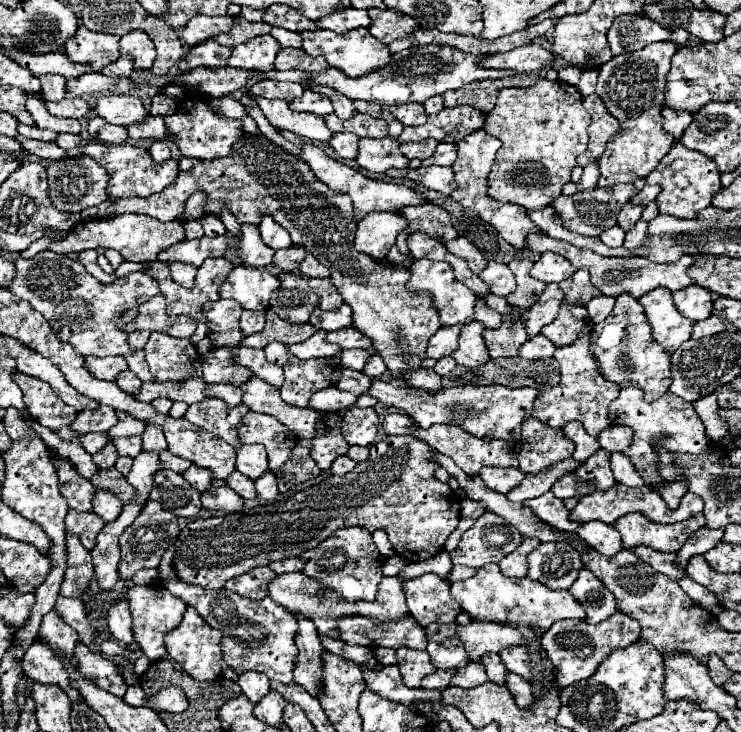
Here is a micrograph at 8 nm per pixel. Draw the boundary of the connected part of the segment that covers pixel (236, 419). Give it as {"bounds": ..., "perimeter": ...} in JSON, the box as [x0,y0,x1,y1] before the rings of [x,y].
{"bounds":[184,398,250,448],"perimeter":[[[212,398],[212,400],[204,400],[200,404],[192,404],[184,418],[188,422],[196,424],[198,428],[204,428],[204,430],[212,432],[214,436],[226,440],[232,448],[240,448],[242,442],[238,436],[238,428],[248,412],[250,412],[250,408],[244,404],[228,408],[228,404],[224,400]]]}

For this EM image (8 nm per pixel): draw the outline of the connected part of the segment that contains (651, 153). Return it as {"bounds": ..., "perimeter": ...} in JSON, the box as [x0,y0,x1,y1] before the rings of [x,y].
{"bounds":[596,42,676,188],"perimeter":[[[654,42],[638,52],[614,56],[610,62],[598,68],[596,94],[606,104],[608,112],[616,116],[622,130],[610,140],[604,156],[600,158],[600,184],[602,188],[614,184],[636,184],[652,172],[658,162],[668,154],[674,140],[662,130],[662,106],[666,74],[670,70],[670,58],[676,54],[674,42]]]}

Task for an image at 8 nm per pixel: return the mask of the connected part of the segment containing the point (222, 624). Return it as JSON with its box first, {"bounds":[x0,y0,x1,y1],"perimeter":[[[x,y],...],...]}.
{"bounds":[158,546,298,684],"perimeter":[[[170,546],[168,554],[162,558],[158,566],[160,580],[174,596],[178,596],[188,606],[192,606],[212,628],[218,628],[224,634],[222,638],[224,658],[222,660],[236,672],[256,670],[282,684],[292,682],[292,664],[296,660],[294,634],[298,630],[296,616],[292,616],[286,608],[280,608],[280,604],[276,604],[270,598],[256,602],[236,592],[228,592],[226,588],[208,590],[200,586],[182,584],[182,580],[176,580],[176,574],[172,572],[172,554],[174,554],[174,548]]]}

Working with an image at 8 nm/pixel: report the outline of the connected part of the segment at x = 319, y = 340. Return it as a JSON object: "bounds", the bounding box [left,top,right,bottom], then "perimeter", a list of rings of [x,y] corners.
{"bounds":[288,330,340,358],"perimeter":[[[318,330],[314,336],[310,336],[308,340],[300,342],[300,344],[292,344],[288,346],[292,354],[296,354],[298,358],[332,358],[340,352],[340,348],[336,348],[336,344],[328,344],[324,340],[326,332]]]}

